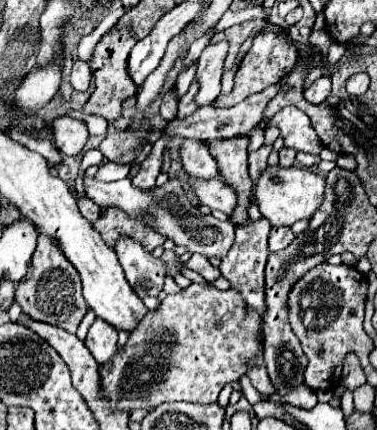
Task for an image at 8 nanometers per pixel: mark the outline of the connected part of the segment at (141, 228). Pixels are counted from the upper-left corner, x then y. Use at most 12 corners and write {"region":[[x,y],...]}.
{"region":[[105,208],[93,228],[115,248],[121,236],[153,252],[165,242],[145,222],[123,210]]}

